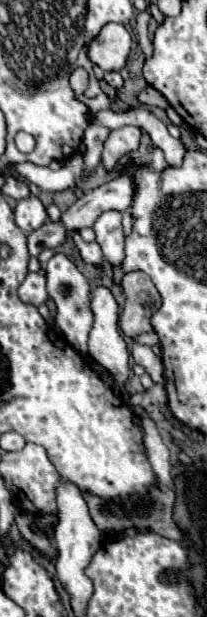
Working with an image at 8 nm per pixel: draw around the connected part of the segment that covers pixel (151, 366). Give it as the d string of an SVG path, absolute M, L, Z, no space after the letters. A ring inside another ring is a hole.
M133 344L133 350L131 350L131 354L133 354L133 360L137 362L137 364L141 364L145 370L147 370L147 374L151 374L151 378L153 378L153 382L157 382L157 384L163 384L165 382L165 376L163 376L163 364L161 364L161 360L153 354L153 350L151 350L151 346L145 346L145 344Z

